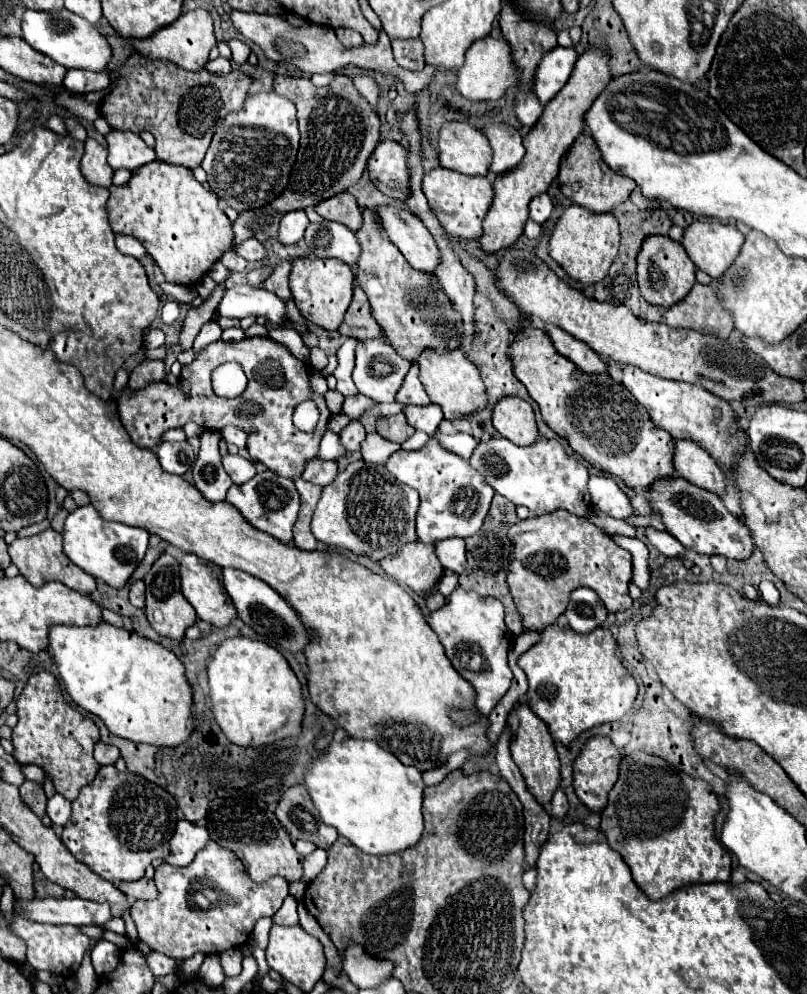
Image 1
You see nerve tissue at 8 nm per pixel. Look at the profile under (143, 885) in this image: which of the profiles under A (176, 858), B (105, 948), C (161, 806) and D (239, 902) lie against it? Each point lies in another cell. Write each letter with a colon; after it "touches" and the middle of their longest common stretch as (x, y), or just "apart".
A: apart
B: apart
C: touches (128, 880)
D: touches (149, 899)

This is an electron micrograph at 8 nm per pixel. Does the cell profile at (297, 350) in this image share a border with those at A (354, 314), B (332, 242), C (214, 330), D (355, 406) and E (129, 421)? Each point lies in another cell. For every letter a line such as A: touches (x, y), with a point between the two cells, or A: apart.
A: apart
B: apart
C: apart
D: apart
E: touches (287, 349)

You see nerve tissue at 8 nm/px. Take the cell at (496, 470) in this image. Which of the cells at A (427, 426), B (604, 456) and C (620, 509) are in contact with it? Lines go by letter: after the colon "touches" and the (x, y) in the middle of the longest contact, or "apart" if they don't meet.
A: apart
B: touches (582, 459)
C: touches (588, 490)

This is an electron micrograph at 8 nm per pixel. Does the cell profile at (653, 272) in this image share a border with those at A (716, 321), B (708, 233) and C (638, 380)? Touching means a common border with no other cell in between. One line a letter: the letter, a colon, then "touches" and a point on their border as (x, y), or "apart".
A: touches (682, 298)
B: touches (688, 256)
C: apart

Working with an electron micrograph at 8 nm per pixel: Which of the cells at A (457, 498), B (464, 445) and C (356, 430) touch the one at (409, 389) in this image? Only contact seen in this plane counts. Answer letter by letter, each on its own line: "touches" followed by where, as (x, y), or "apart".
A: apart
B: apart
C: apart

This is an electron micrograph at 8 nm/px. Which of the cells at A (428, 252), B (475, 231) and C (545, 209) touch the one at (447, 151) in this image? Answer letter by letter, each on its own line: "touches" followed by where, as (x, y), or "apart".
A: apart
B: touches (462, 172)
C: apart

